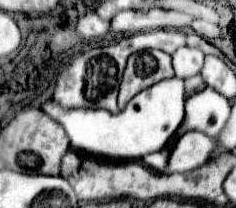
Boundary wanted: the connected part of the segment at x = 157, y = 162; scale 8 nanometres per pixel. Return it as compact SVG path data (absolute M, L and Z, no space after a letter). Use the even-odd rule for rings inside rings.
M166 148L160 150L160 152L154 152L154 154L146 154L144 158L144 164L158 170L158 172L164 172L164 166L166 166Z

